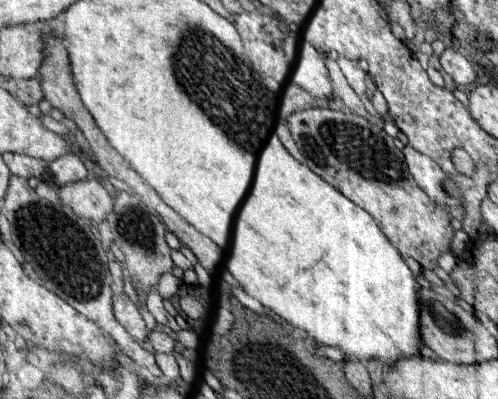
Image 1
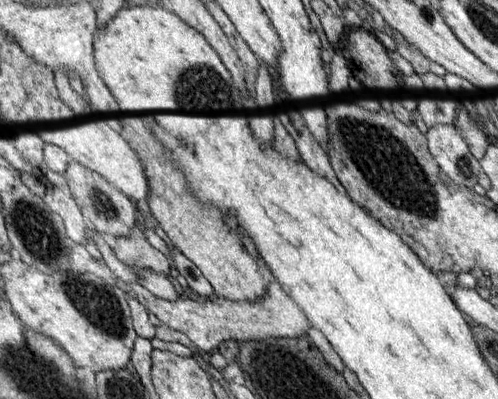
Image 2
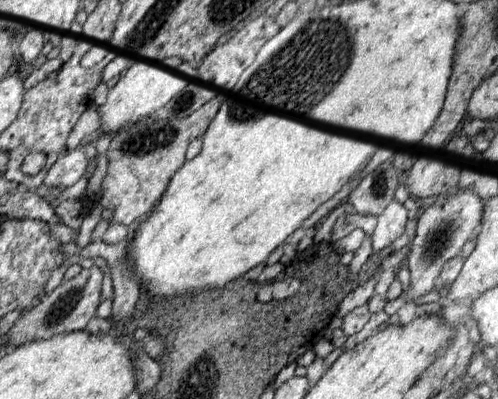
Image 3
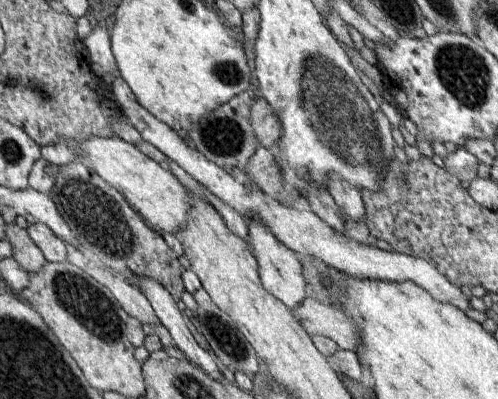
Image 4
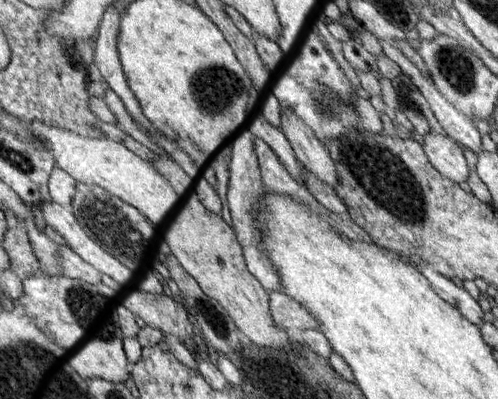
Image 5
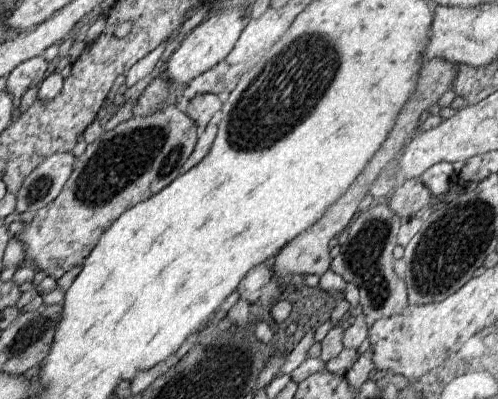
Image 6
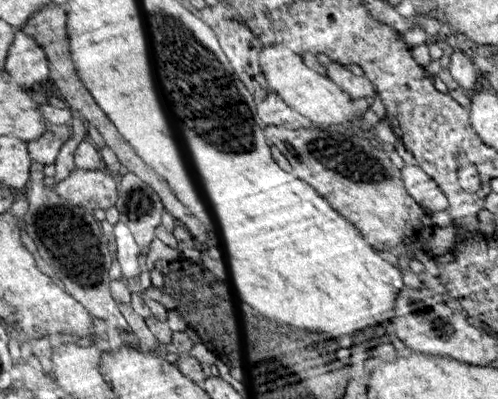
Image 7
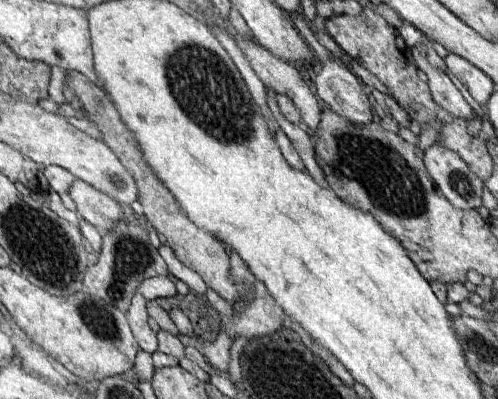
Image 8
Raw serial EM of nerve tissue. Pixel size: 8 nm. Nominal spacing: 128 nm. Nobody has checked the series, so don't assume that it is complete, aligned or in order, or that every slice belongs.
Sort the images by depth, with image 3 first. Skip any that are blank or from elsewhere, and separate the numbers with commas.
3, 7, 1, 6, 8, 2, 5, 4

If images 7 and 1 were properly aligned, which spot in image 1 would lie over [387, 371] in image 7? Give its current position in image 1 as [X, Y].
[389, 363]

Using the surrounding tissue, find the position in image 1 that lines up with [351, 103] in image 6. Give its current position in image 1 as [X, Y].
[159, 108]

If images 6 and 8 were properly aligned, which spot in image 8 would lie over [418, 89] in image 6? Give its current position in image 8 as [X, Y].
[79, 89]

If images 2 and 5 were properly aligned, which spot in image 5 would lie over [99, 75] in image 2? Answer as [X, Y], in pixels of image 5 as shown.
[107, 68]

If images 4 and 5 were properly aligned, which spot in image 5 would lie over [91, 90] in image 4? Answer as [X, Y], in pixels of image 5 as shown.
[100, 98]

